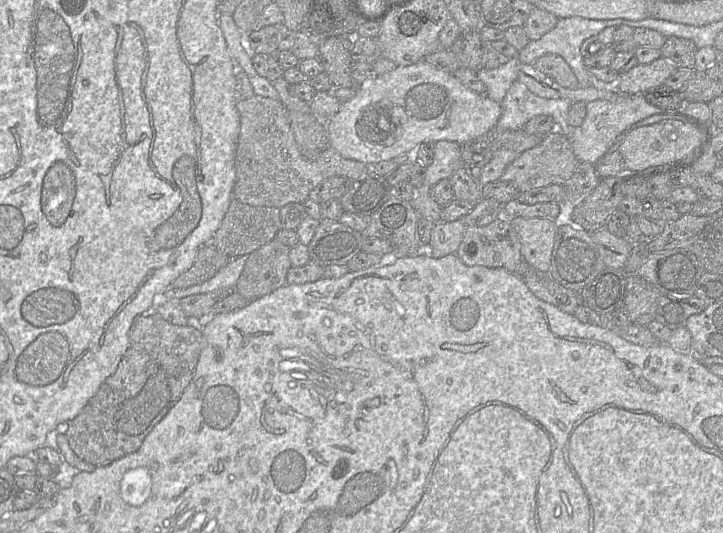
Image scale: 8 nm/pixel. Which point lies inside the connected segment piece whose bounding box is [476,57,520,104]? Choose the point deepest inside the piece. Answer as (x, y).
(497, 81)

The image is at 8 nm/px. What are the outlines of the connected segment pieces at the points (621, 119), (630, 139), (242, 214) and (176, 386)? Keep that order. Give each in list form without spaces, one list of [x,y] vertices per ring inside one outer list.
[[[644,94],[620,96],[616,101],[595,100],[586,103],[586,115],[582,124],[571,127],[571,146],[579,162],[595,165],[612,148],[616,139],[631,125],[662,110],[650,105]]]
[[[679,120],[656,122],[653,125],[636,128],[629,132],[619,147],[625,167],[633,171],[650,170],[693,151],[700,143],[699,132]]]
[[[233,198],[221,225],[210,242],[232,258],[246,257],[262,245],[273,240],[276,233],[283,229],[279,213],[280,210],[275,207],[251,206]]]
[[[157,312],[140,315],[129,332],[130,345],[117,369],[83,409],[64,426],[70,448],[96,467],[136,451],[190,384],[204,347],[200,330],[174,325]]]

